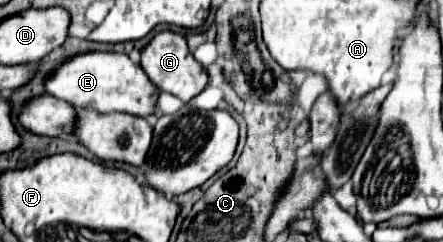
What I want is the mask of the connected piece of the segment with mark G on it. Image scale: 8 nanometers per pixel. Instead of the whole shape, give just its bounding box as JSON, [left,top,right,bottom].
[140,31,208,103]

